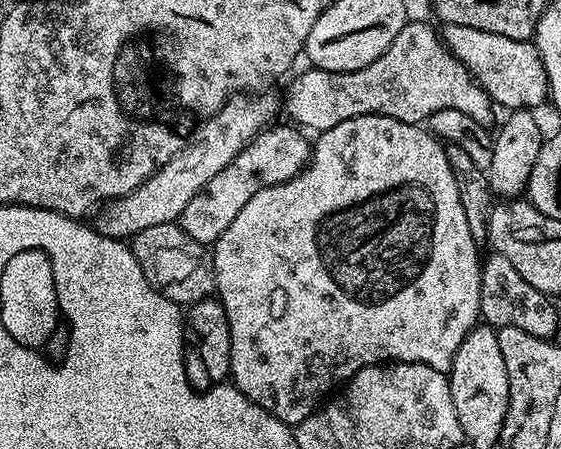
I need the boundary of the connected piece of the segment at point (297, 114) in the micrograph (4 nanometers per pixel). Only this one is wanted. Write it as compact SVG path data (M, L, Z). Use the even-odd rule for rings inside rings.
M409 21L378 61L370 61L370 65L357 71L307 70L289 85L282 107L288 110L293 124L312 133L334 129L341 121L359 115L389 115L420 125L442 109L458 109L458 113L466 113L474 121L491 124L492 99L466 65L448 50L437 28L428 23Z

